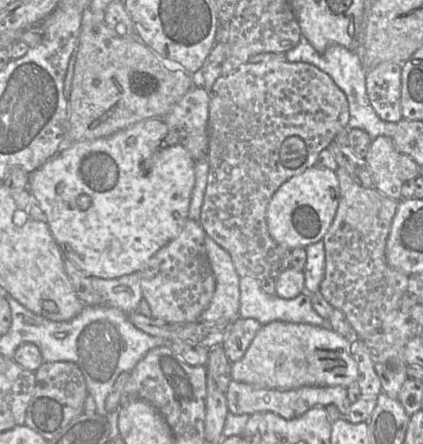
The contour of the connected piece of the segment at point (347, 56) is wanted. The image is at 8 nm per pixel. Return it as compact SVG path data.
M301 36L299 43L285 54L282 53L281 56L272 59L263 58L263 56L252 56L248 60L248 62L254 64L268 61L304 62L314 65L326 73L345 94L349 107L349 129L361 129L368 133L372 139L378 136L393 137L395 135L397 123L382 120L370 103L366 90L367 70L365 70L362 64L361 46L359 46L359 49L350 50L341 45L332 44L323 53L319 53L304 36Z

